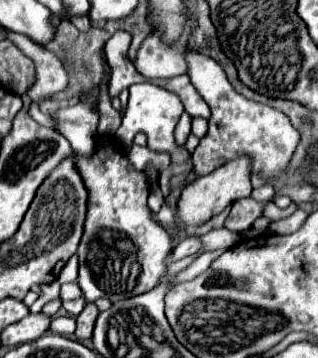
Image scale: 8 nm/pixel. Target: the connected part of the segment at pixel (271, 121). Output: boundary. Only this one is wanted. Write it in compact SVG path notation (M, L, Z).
M186 50L188 78L204 102L210 106L210 126L208 134L200 140L198 148L192 154L192 166L196 176L208 174L218 166L224 166L230 160L248 156L252 160L252 174L262 174L264 180L274 180L290 168L290 160L300 142L300 132L288 122L288 116L282 112L252 102L238 94L228 82L224 70L218 62L198 50Z

